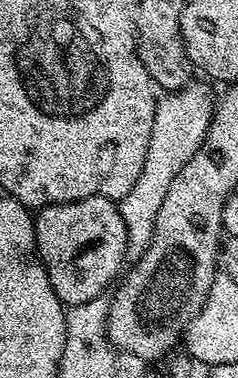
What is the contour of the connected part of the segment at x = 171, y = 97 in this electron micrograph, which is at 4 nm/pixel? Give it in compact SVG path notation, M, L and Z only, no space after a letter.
M192 79L183 88L160 95L155 101L153 130L149 138L149 150L145 154L145 166L137 177L137 182L133 182L133 190L129 190L129 194L118 201L119 213L127 231L128 257L142 257L151 247L157 210L161 210L161 202L165 194L169 194L169 186L173 186L173 178L177 178L181 166L185 166L185 162L189 162L189 158L199 152L215 117L217 92L215 96L214 90L210 88L212 85L198 79Z

